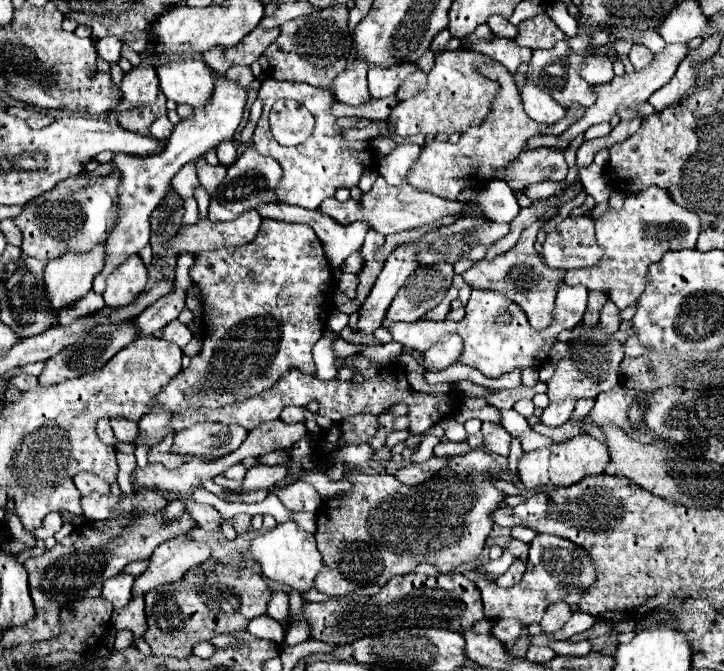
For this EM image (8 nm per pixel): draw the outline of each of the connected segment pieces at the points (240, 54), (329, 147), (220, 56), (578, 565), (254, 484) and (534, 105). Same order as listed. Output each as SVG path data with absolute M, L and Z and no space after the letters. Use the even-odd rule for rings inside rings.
M254 28L248 36L244 36L244 40L232 48L226 48L226 58L232 64L242 64L242 66L250 66L252 62L256 62L262 52L276 40L276 36L280 34L278 28Z
M266 78L262 82L262 88L258 90L258 98L264 102L264 112L258 120L252 144L256 146L256 150L264 156L272 156L280 166L282 166L282 180L276 188L276 198L284 204L292 204L292 206L300 206L300 208L308 208L308 210L316 210L320 206L322 200L326 198L334 198L338 188L354 188L358 186L362 174L366 170L374 170L376 168L376 152L372 148L372 144L368 142L350 142L344 140L342 136L342 126L338 126L338 118L332 114L332 106L338 102L334 92L328 92L328 88L316 88L316 86L308 86L308 84L296 84L296 82L278 82L272 78ZM278 98L294 98L300 104L304 104L308 108L308 112L312 112L312 116L316 118L316 126L314 132L310 134L310 138L298 146L292 148L284 148L280 146L268 128L268 114L272 104Z
M212 48L212 50L208 50L206 54L204 54L204 62L212 68L212 70L216 70L216 72L226 72L232 64L228 64L228 60L224 60L224 48Z
M538 534L532 540L524 578L510 588L500 588L494 582L478 578L472 570L464 574L466 578L474 580L476 586L480 588L484 614L488 620L516 618L524 626L530 626L532 622L540 622L548 604L554 604L554 602L576 604L582 592L594 584L594 566L592 566L590 556L580 546L572 544L570 540L548 536L548 534Z
M290 462L284 464L284 468L272 468L272 466L258 464L258 466L248 470L248 474L244 478L244 492L252 492L258 488L270 488L276 482L284 480L288 470L290 470Z
M524 74L524 80L522 82L516 82L516 86L520 88L526 114L532 120L546 122L546 124L554 124L554 122L558 122L558 120L564 118L566 110L560 108L560 104L556 104L556 100L552 100L552 96L548 96L540 88L536 88L536 84L532 84L526 78L526 74Z

